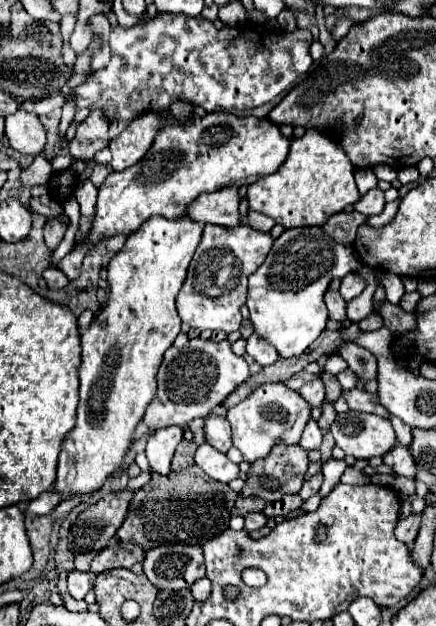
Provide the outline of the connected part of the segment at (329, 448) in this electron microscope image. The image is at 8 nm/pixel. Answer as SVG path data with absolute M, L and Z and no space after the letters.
M327 430L327 432L325 432L325 438L323 438L323 444L321 444L321 448L319 448L319 452L321 452L321 464L325 464L327 460L331 460L333 448L335 448L335 440L333 440L331 432Z

